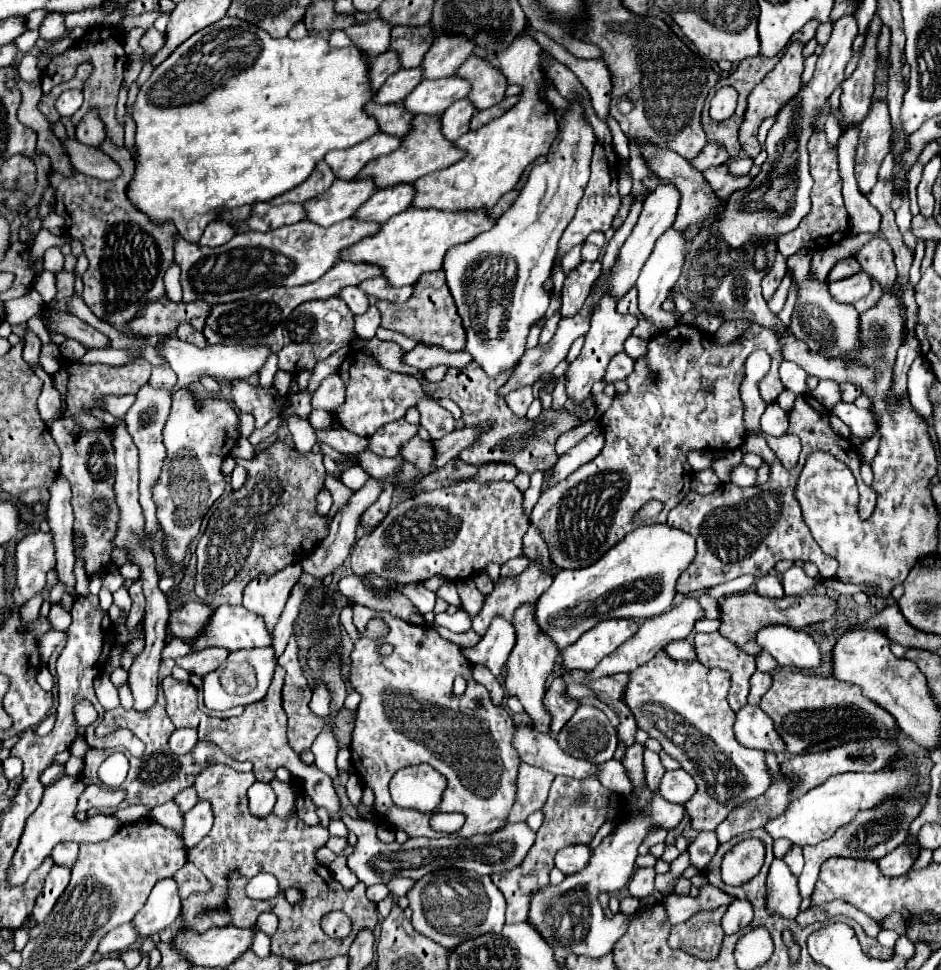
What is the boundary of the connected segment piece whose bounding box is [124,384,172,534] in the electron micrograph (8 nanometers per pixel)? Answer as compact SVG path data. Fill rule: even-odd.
M148 384L140 388L140 392L136 394L138 400L136 404L128 410L126 414L126 424L128 424L128 432L134 438L134 444L140 452L140 504L144 508L144 518L146 518L146 532L152 534L158 530L158 520L156 520L156 504L152 500L152 488L158 482L158 476L162 472L164 460L166 460L166 448L162 444L162 428L166 424L166 418L170 414L170 392L168 390L156 390L150 388Z

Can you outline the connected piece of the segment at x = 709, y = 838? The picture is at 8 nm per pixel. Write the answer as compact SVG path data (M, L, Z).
M702 832L698 838L688 846L690 854L690 866L696 866L698 872L704 872L704 866L708 866L708 860L714 856L716 846L716 834L714 832Z

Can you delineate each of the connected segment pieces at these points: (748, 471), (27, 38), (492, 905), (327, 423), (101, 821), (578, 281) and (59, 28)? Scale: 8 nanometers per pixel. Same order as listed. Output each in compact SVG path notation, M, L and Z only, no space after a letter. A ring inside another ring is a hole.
M738 464L730 470L730 482L736 486L754 486L756 484L756 470L744 464Z
M26 30L26 34L20 34L16 40L14 40L14 46L18 46L18 50L22 54L30 52L32 46L36 44L36 40L39 38L39 32L32 32L32 30Z
M438 870L432 876L418 880L416 886L408 892L408 900L412 908L412 926L444 948L454 948L464 940L488 932L500 932L504 926L504 896L492 884L490 876L480 876L476 872L464 872L462 876L460 870ZM470 902L472 908L466 908ZM454 904L460 904L464 908L452 908Z
M312 410L310 412L310 424L312 428L330 428L332 426L332 414L326 412L326 410Z
M62 776L58 782L54 782L52 786L48 786L44 790L44 798L42 798L40 806L28 818L26 828L20 838L20 844L12 858L12 866L8 868L8 884L10 886L24 884L28 880L28 876L44 862L44 858L50 856L52 848L58 842L64 842L68 838L72 842L102 842L102 840L112 838L114 832L122 827L120 820L110 814L97 814L87 818L84 822L80 822L76 818L76 802L78 802L80 792L84 792L84 788L86 786L80 782L80 778Z
M582 262L578 268L566 274L564 286L562 286L562 316L574 316L580 312L580 306L590 294L592 280L598 280L602 274L602 264L596 262Z
M48 14L40 26L40 38L54 42L66 36L66 26L64 26L64 14Z

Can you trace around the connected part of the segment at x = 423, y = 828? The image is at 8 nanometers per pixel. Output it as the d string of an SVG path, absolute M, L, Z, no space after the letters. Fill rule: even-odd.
M382 612L380 618L388 622L390 634L378 642L364 636L358 638L350 654L348 674L352 688L362 698L354 740L350 744L352 764L362 784L370 786L376 794L376 814L392 828L408 832L412 838L444 836L430 828L430 814L406 814L406 810L396 808L388 790L392 774L404 768L398 764L402 746L434 746L434 768L446 778L446 790L438 812L466 814L466 824L458 830L460 838L492 834L506 824L506 814L516 798L520 758L510 742L514 734L512 716L506 708L492 706L490 694L486 708L488 690L474 682L470 664L454 642L442 638L434 628L404 622L390 612ZM384 642L394 646L390 656L378 654ZM458 674L468 680L468 690L462 696L452 694L452 682ZM376 754L380 754L380 764L376 762ZM382 756L386 756L384 762Z

